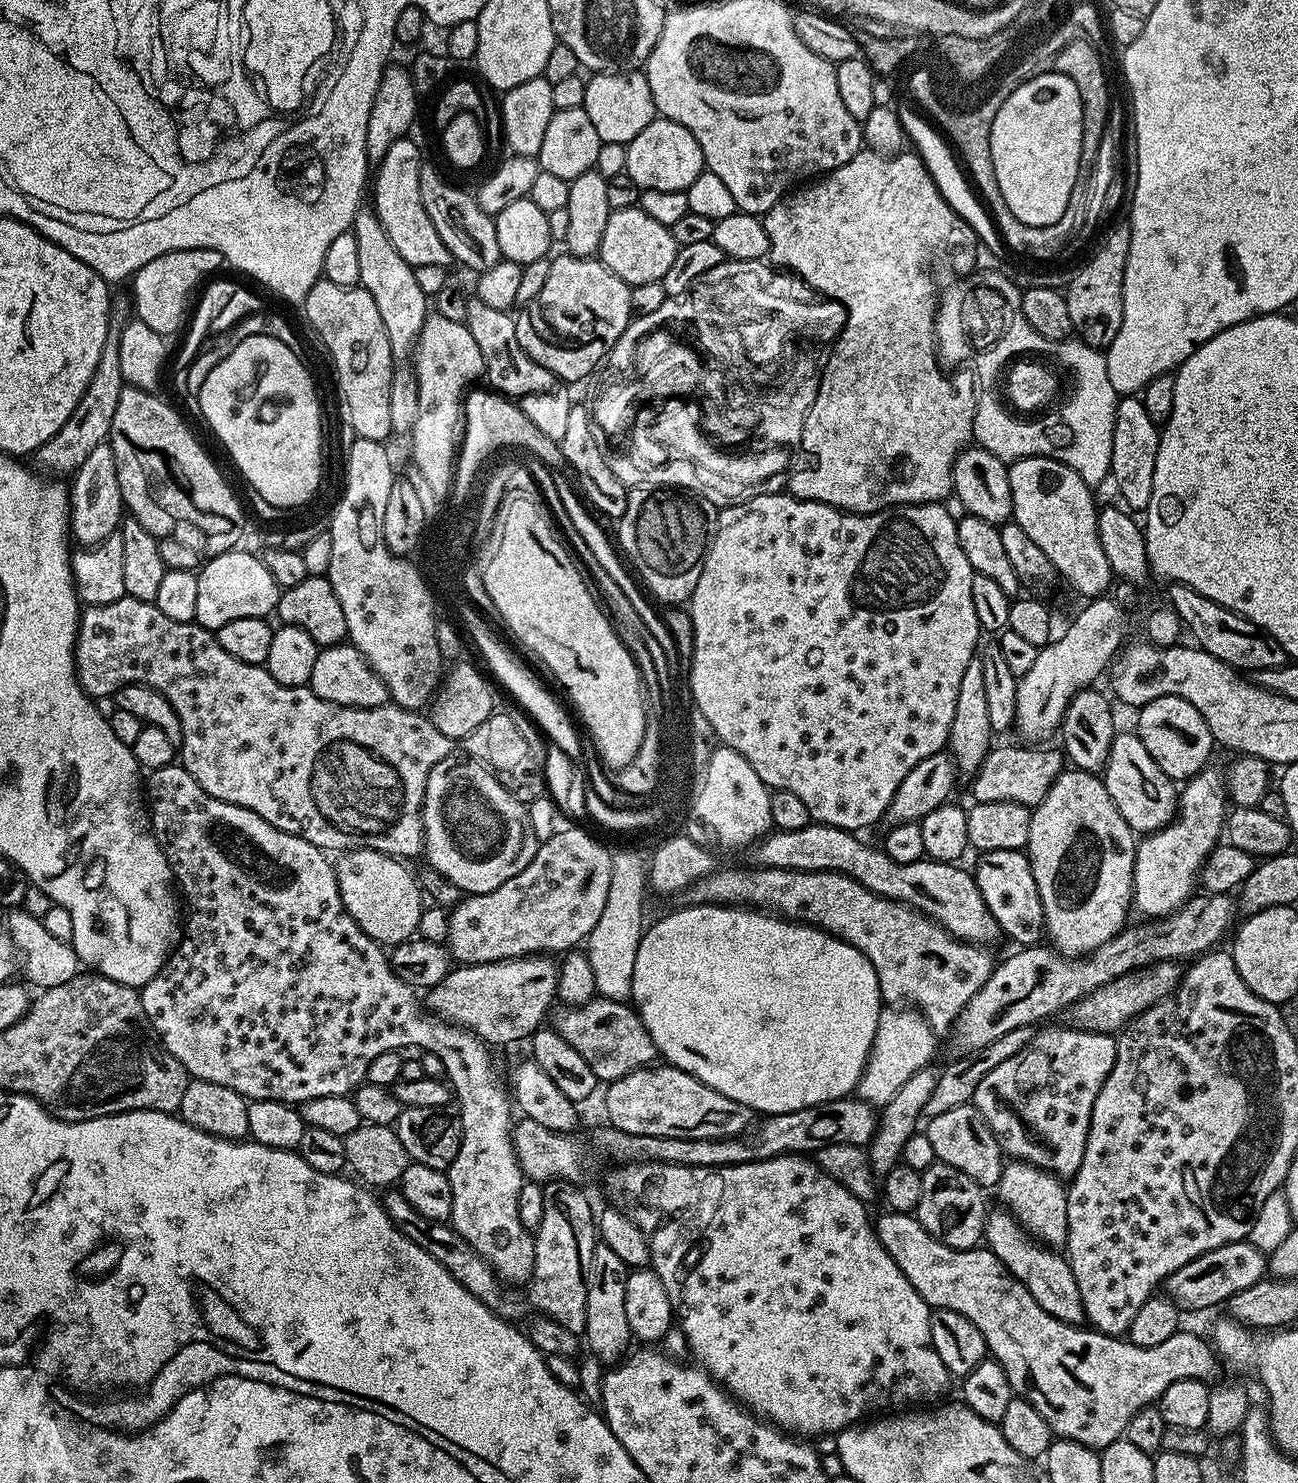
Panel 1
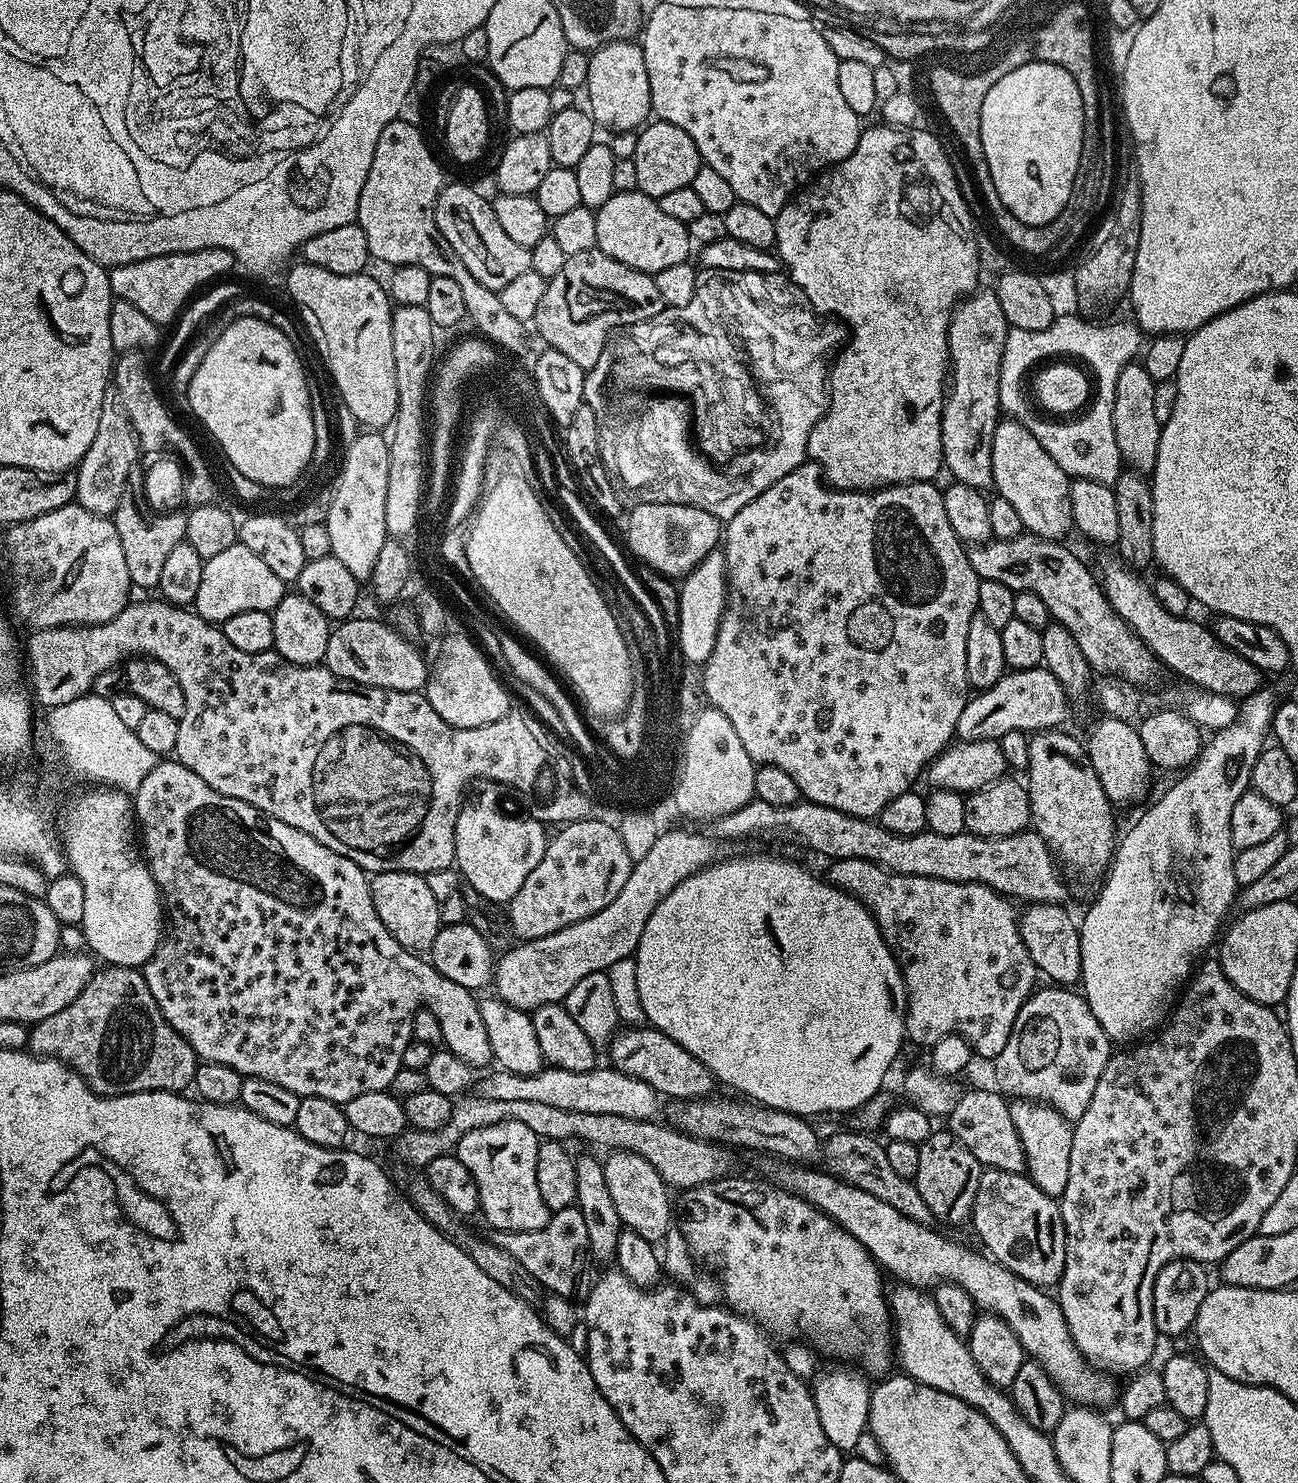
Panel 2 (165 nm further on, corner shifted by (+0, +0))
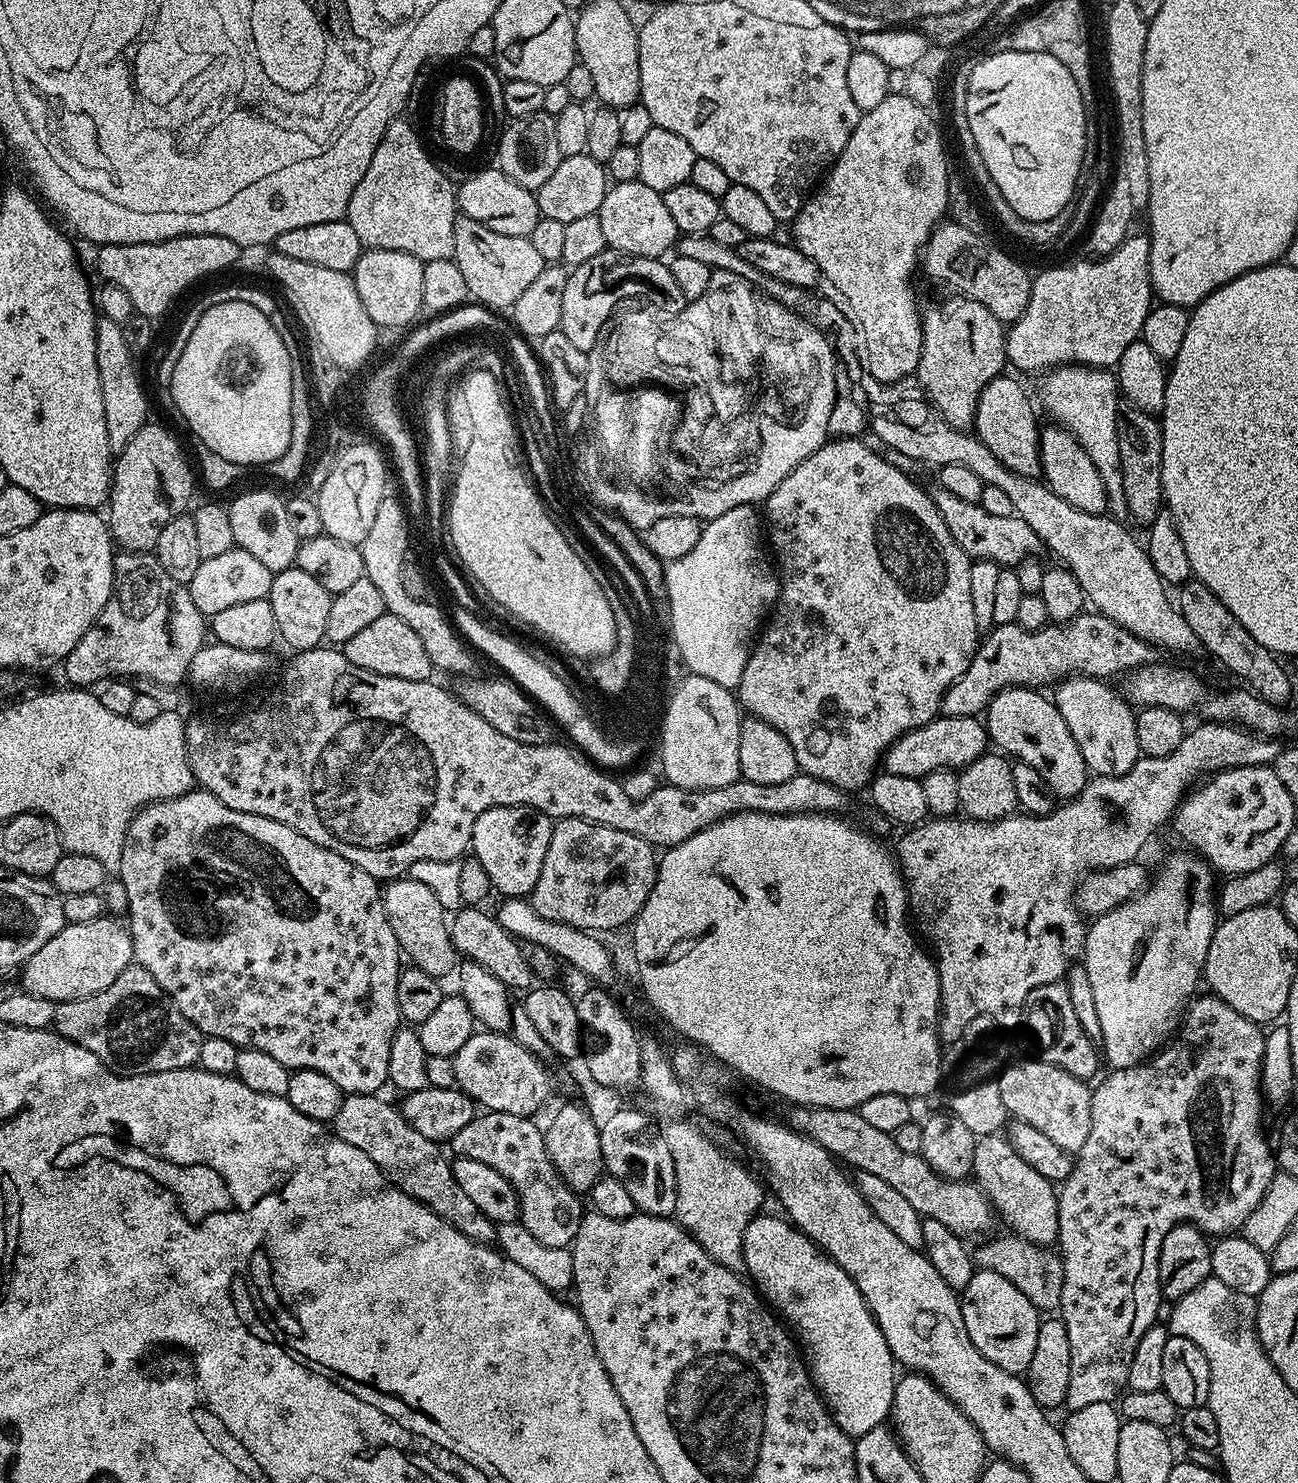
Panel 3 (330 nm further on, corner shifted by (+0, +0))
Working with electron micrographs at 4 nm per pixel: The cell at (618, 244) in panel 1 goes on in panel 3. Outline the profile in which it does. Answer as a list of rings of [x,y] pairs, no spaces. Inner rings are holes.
[[[640,179],[621,184],[613,183],[606,198],[602,198],[598,215],[611,251],[642,258],[664,258],[677,247],[678,233],[674,226],[674,218],[666,211],[663,195],[650,190],[650,186],[646,186]]]

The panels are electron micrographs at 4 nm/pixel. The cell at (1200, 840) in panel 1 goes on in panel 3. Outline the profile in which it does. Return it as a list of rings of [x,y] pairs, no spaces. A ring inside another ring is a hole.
[[[1192,850],[1172,852],[1160,864],[1160,869],[1154,872],[1150,883],[1143,892],[1139,892],[1134,899],[1128,900],[1122,906],[1110,910],[1106,914],[1095,917],[1087,925],[1084,934],[1084,950],[1082,953],[1082,967],[1086,974],[1090,974],[1090,986],[1094,989],[1094,1003],[1098,1009],[1098,1022],[1102,1022],[1102,1034],[1099,1043],[1102,1045],[1102,1056],[1109,1069],[1129,1068],[1135,1064],[1143,1064],[1149,1056],[1153,1055],[1161,1046],[1169,1043],[1170,1037],[1177,1031],[1186,1009],[1197,991],[1196,983],[1201,983],[1206,954],[1210,950],[1210,942],[1214,938],[1214,930],[1218,923],[1218,892],[1212,888],[1214,869],[1203,856]]]

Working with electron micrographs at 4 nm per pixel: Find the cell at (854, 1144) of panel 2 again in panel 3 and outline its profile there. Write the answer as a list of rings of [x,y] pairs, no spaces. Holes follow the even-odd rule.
[[[1015,1234],[1008,1236],[993,1235],[989,1244],[984,1244],[980,1249],[975,1249],[974,1260],[981,1269],[1002,1274],[1002,1278],[1014,1282],[1030,1302],[1041,1310],[1059,1309],[1062,1298],[1062,1282],[1064,1281],[1064,1261],[1059,1251],[1042,1244],[1031,1244],[1029,1240],[1021,1240]]]

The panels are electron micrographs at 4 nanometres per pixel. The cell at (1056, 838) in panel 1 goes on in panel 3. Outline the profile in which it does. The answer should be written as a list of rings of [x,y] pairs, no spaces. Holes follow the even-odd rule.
[[[1007,688],[998,693],[986,709],[988,739],[1019,763],[1034,766],[1034,770],[1042,774],[1046,786],[1050,786],[1053,797],[1071,798],[1088,785],[1090,773],[1055,699],[1048,697],[1047,700],[1044,695],[1035,688]]]

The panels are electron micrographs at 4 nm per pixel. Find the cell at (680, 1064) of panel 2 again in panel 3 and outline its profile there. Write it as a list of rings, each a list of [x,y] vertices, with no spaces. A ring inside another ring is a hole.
[[[796,1106],[791,1111],[786,1120],[795,1132],[801,1132],[806,1138],[818,1142],[818,1146],[835,1156],[841,1165],[882,1178],[892,1189],[898,1190],[922,1217],[938,1218],[938,1222],[950,1226],[950,1230],[954,1230],[954,1234],[962,1238],[969,1238],[975,1232],[993,1231],[994,1209],[979,1184],[971,1179],[947,1180],[946,1177],[939,1176],[919,1152],[906,1154],[906,1150],[902,1150],[898,1142],[894,1142],[891,1132],[883,1132],[867,1124],[859,1110]]]

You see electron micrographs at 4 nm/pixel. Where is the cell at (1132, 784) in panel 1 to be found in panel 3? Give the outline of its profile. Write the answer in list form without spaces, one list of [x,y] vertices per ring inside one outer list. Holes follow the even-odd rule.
[[[1074,676],[1055,685],[1054,699],[1062,718],[1066,718],[1066,726],[1070,726],[1070,734],[1074,734],[1074,742],[1078,742],[1078,750],[1082,750],[1089,773],[1124,776],[1142,755],[1138,746],[1136,712],[1133,705],[1108,684],[1111,683],[1094,676]]]

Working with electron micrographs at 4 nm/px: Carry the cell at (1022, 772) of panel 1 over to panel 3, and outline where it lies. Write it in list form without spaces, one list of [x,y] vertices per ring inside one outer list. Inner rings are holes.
[[[945,716],[918,726],[898,738],[884,751],[883,771],[922,778],[939,768],[961,770],[987,753],[990,748],[987,727],[974,716]]]

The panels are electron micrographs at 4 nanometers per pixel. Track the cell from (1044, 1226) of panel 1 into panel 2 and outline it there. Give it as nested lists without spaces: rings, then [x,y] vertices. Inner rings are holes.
[[[1016,1098],[1009,1103],[1008,1109],[1010,1118],[1014,1118],[1014,1126],[1018,1129],[1018,1138],[1022,1138],[1022,1150],[1026,1154],[1026,1174],[1034,1182],[1034,1186],[1038,1186],[1038,1190],[1058,1198],[1066,1190],[1066,1182],[1070,1179],[1070,1142],[1073,1125],[1058,1110],[1038,1100]]]

